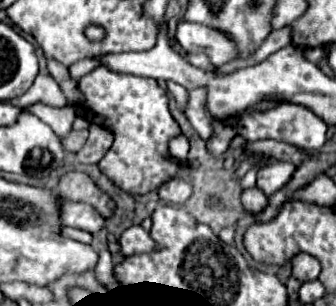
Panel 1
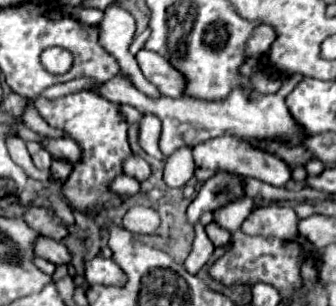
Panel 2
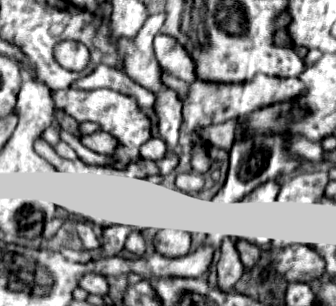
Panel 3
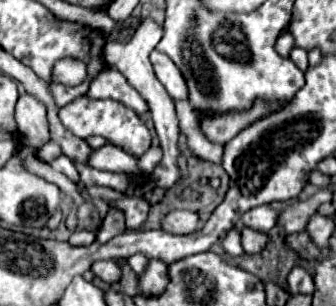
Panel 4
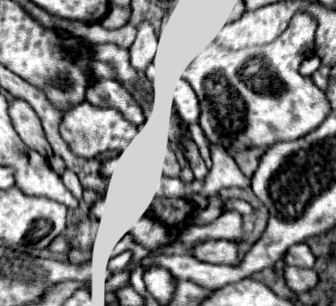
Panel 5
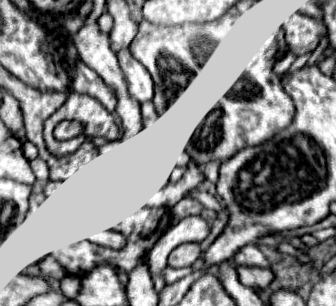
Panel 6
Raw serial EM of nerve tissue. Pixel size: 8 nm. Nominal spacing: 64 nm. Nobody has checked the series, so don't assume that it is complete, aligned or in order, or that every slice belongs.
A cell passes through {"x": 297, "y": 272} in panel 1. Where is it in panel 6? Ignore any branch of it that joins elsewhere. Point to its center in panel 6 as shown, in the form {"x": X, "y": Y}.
{"x": 288, "y": 303}

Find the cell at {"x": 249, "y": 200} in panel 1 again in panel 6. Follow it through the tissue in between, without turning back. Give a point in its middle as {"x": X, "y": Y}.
{"x": 258, "y": 279}

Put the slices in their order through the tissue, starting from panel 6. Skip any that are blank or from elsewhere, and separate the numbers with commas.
6, 5, 4, 3, 2, 1

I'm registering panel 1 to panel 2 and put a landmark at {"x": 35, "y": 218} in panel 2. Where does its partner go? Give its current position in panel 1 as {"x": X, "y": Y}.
{"x": 77, "y": 191}

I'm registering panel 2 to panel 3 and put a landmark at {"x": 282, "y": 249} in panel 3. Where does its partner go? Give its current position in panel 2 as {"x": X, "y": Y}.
{"x": 255, "y": 242}

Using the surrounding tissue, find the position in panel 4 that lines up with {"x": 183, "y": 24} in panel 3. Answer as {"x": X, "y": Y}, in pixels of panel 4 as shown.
{"x": 180, "y": 44}

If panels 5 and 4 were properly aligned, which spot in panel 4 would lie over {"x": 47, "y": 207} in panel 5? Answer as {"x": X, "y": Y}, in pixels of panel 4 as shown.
{"x": 40, "y": 188}

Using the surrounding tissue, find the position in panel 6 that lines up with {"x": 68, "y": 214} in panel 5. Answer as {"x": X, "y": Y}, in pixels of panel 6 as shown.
{"x": 31, "y": 194}

